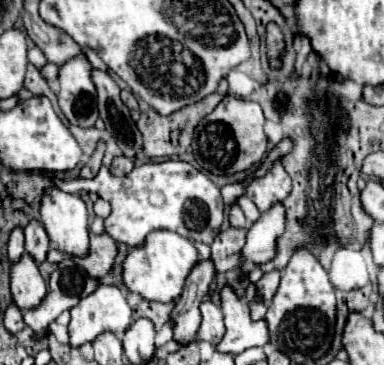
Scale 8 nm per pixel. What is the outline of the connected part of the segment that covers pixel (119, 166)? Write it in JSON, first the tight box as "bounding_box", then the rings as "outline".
{"bounding_box":[111,156,133,176],"outline":[[[119,156],[119,158],[113,158],[113,164],[111,164],[111,172],[115,174],[115,176],[125,176],[125,174],[129,174],[131,170],[133,170],[133,162],[129,160],[129,158],[125,158],[125,156]]]}

